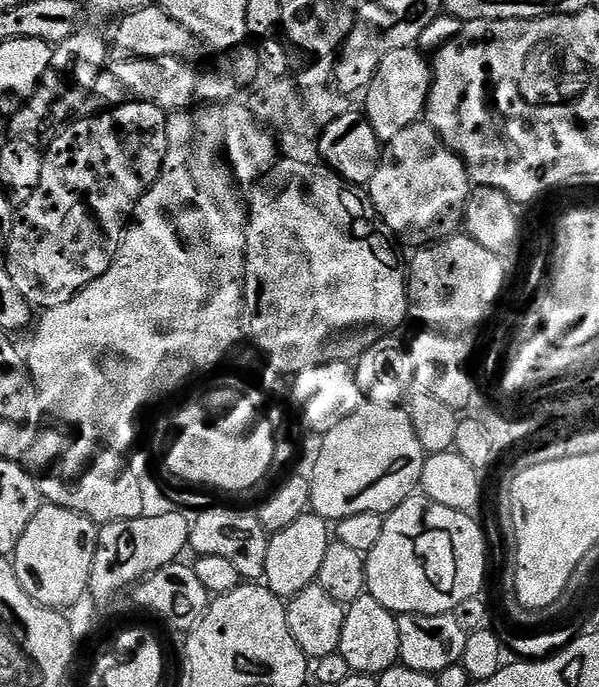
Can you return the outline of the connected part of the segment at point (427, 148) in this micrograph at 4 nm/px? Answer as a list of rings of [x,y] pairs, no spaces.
[[[417,122],[383,145],[380,165],[366,186],[376,213],[397,238],[413,236],[420,242],[447,240],[457,235],[464,223],[464,207],[473,185],[463,160],[440,141],[426,122]]]

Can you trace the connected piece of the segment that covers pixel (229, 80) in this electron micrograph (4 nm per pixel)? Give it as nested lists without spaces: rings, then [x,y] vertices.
[[[244,46],[231,53],[232,61],[228,68],[196,68],[195,63],[187,60],[179,60],[177,56],[159,56],[158,58],[120,58],[120,61],[109,63],[108,67],[98,74],[98,78],[92,83],[91,93],[86,101],[87,107],[92,110],[103,110],[106,108],[116,108],[120,104],[129,104],[137,100],[138,102],[150,102],[158,106],[166,113],[183,112],[191,110],[197,106],[207,106],[209,104],[223,104],[231,101],[232,96],[239,88],[251,89],[256,79],[261,79],[260,63],[255,47]]]

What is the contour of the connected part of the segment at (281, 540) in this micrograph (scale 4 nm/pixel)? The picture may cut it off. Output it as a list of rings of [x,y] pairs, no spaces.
[[[305,514],[290,522],[290,526],[275,533],[268,541],[263,583],[281,598],[291,598],[306,590],[317,583],[329,543],[330,524],[322,517]]]

